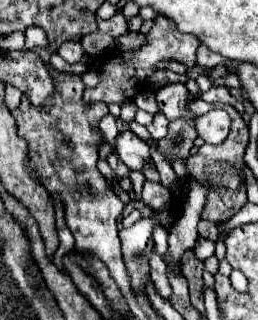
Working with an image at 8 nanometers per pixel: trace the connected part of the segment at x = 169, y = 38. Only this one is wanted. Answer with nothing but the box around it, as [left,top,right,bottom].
[83,16,199,104]

